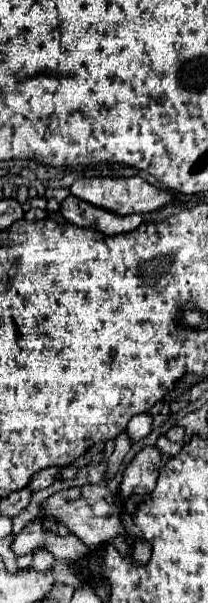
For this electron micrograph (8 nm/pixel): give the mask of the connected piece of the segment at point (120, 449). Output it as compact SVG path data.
M121 431L121 433L119 433L119 437L115 439L115 451L113 451L111 459L109 459L107 477L113 477L113 475L115 475L115 471L119 469L119 465L121 465L123 457L127 455L127 451L129 451L129 449L131 449L131 439L129 439L127 431Z

